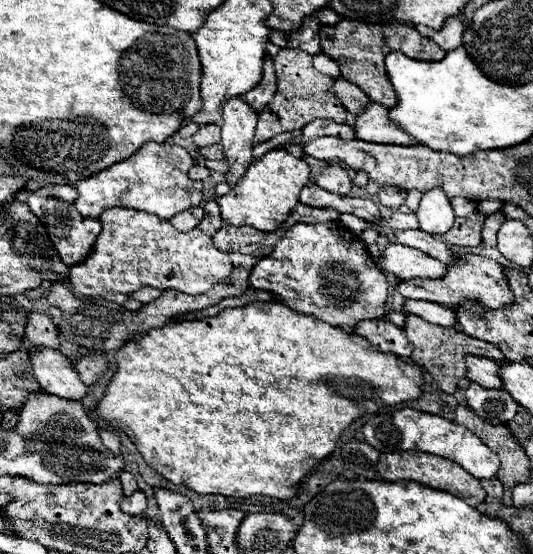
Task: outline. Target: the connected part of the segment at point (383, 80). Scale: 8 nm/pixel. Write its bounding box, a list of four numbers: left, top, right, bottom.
[320,18,446,108]

